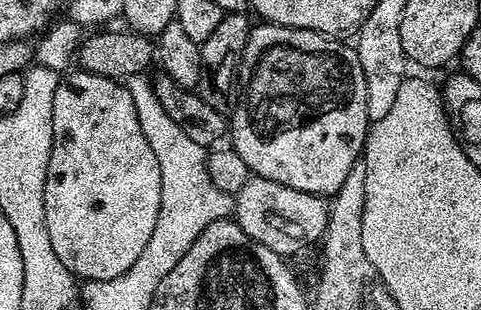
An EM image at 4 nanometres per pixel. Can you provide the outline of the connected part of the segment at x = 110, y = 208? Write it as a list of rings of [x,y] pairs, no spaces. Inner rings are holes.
[[[81,68],[75,71],[75,74],[70,74],[67,78],[65,75],[59,81],[56,100],[52,102],[54,147],[48,160],[48,172],[44,184],[44,220],[48,224],[48,237],[52,239],[52,248],[56,251],[56,256],[60,256],[60,264],[64,264],[64,268],[68,268],[75,279],[103,282],[128,272],[128,268],[136,264],[140,252],[144,252],[152,236],[152,228],[156,228],[156,216],[160,216],[160,164],[156,164],[156,155],[152,153],[152,148],[144,136],[144,128],[140,128],[140,116],[136,116],[136,104],[132,104],[132,96],[126,85],[119,79],[93,74]]]

